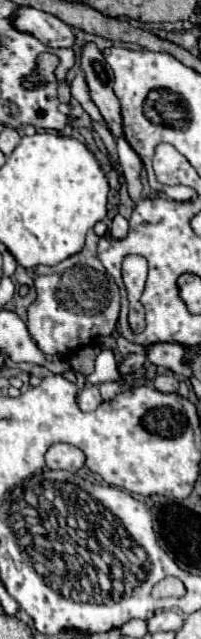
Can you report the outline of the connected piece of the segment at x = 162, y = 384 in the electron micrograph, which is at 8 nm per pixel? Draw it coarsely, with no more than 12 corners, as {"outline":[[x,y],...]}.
{"outline":[[158,375],[154,387],[162,393],[178,391],[174,375]]}

